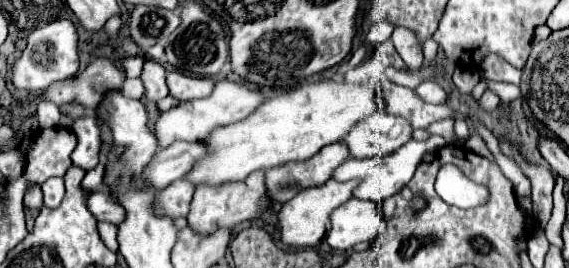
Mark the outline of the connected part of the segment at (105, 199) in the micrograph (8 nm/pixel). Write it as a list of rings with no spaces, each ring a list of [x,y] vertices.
[[[95,192],[95,194],[89,196],[87,206],[89,206],[91,214],[95,214],[95,218],[101,220],[101,222],[111,222],[111,224],[117,226],[117,224],[121,224],[125,220],[123,206],[111,194]]]

